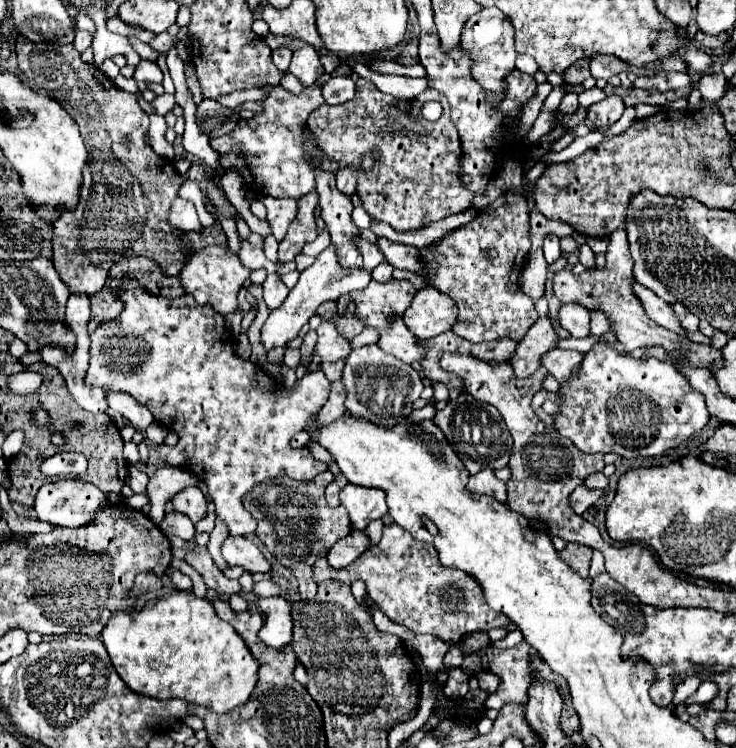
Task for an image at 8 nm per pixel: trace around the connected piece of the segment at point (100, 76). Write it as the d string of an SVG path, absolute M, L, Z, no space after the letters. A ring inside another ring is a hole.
M24 37L16 39L16 55L18 55L18 67L28 79L28 85L42 95L54 97L64 111L78 123L82 139L88 147L88 163L82 171L84 183L82 183L82 193L80 193L80 203L76 211L64 213L56 223L54 223L54 257L52 263L60 275L60 279L66 283L70 293L84 293L92 295L104 287L104 281L108 277L108 269L114 261L120 261L124 257L134 257L134 255L146 255L154 261L160 263L164 273L168 275L178 275L178 269L182 269L182 257L180 257L180 247L178 237L174 237L174 229L168 225L168 211L172 201L178 195L178 187L182 185L184 179L192 179L200 185L202 191L210 195L214 205L220 209L222 215L230 217L232 215L232 205L226 201L224 193L206 177L204 169L196 163L190 167L186 177L178 175L176 169L172 167L170 159L156 155L146 143L144 143L144 131L148 129L148 115L142 111L138 101L134 99L132 93L126 93L118 89L96 65L84 63L80 59L80 53L74 49L74 45L62 45L62 47L46 47L32 43ZM124 135L132 137L130 147L122 147L120 139Z

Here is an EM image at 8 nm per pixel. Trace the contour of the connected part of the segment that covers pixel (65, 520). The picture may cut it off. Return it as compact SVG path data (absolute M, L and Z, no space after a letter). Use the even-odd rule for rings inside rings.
M62 479L40 487L34 511L40 521L64 527L78 527L90 523L96 509L106 505L106 497L94 485L82 479Z

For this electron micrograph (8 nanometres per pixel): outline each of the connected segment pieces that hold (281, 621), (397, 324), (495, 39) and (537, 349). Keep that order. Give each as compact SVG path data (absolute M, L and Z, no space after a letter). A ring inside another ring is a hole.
M260 597L260 611L266 615L266 625L260 629L258 637L274 649L282 649L292 643L292 617L290 603L284 597Z
M390 279L386 283L376 283L372 281L366 289L360 291L352 291L350 295L344 295L342 299L336 299L338 305L338 317L346 315L346 307L350 301L356 303L354 309L354 317L360 319L366 327L378 329L380 339L378 339L378 347L386 353L392 353L394 357L398 357L402 363L420 363L426 357L426 349L418 343L418 339L414 339L414 335L410 335L410 329L404 325L402 313L406 311L406 307L412 303L416 295L416 287L408 281L408 279Z
M486 7L466 21L466 27L462 31L462 47L474 59L472 75L486 89L488 103L496 105L502 99L504 77L514 69L514 25L510 23L510 19L506 19L502 11L498 11L498 7Z
M542 297L535 304L542 304L540 305L540 317L528 329L528 333L522 337L522 341L518 341L514 355L510 357L510 365L514 369L514 375L518 375L518 377L530 377L540 367L540 357L546 351L554 349L556 339L558 339L552 323L547 317L547 299Z

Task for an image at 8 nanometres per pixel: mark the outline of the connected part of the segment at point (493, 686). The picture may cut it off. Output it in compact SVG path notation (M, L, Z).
M482 671L480 677L480 689L484 689L488 695L492 695L500 687L500 679L492 671Z

